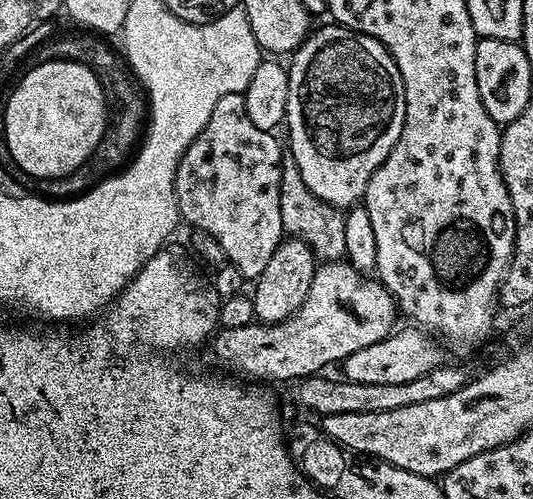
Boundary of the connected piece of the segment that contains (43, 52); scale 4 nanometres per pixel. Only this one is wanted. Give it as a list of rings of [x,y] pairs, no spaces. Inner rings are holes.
[[[66,36],[63,40],[50,40],[47,44],[32,49],[26,56],[25,67],[27,69],[35,68],[55,58],[59,60],[75,60],[78,64],[88,66],[98,75],[98,80],[102,83],[102,93],[106,96],[109,115],[111,117],[118,116],[118,120],[114,120],[114,118],[107,119],[106,132],[102,135],[102,140],[96,146],[96,150],[81,168],[77,168],[69,176],[56,176],[52,180],[39,180],[36,176],[23,175],[20,180],[23,187],[39,194],[39,196],[73,198],[93,188],[95,184],[105,180],[107,176],[117,173],[131,159],[132,149],[139,139],[140,129],[144,124],[144,100],[136,87],[135,81],[132,79],[131,73],[124,67],[123,57],[117,51],[114,53],[102,41],[105,39],[86,36],[78,36],[75,40],[70,36]]]

